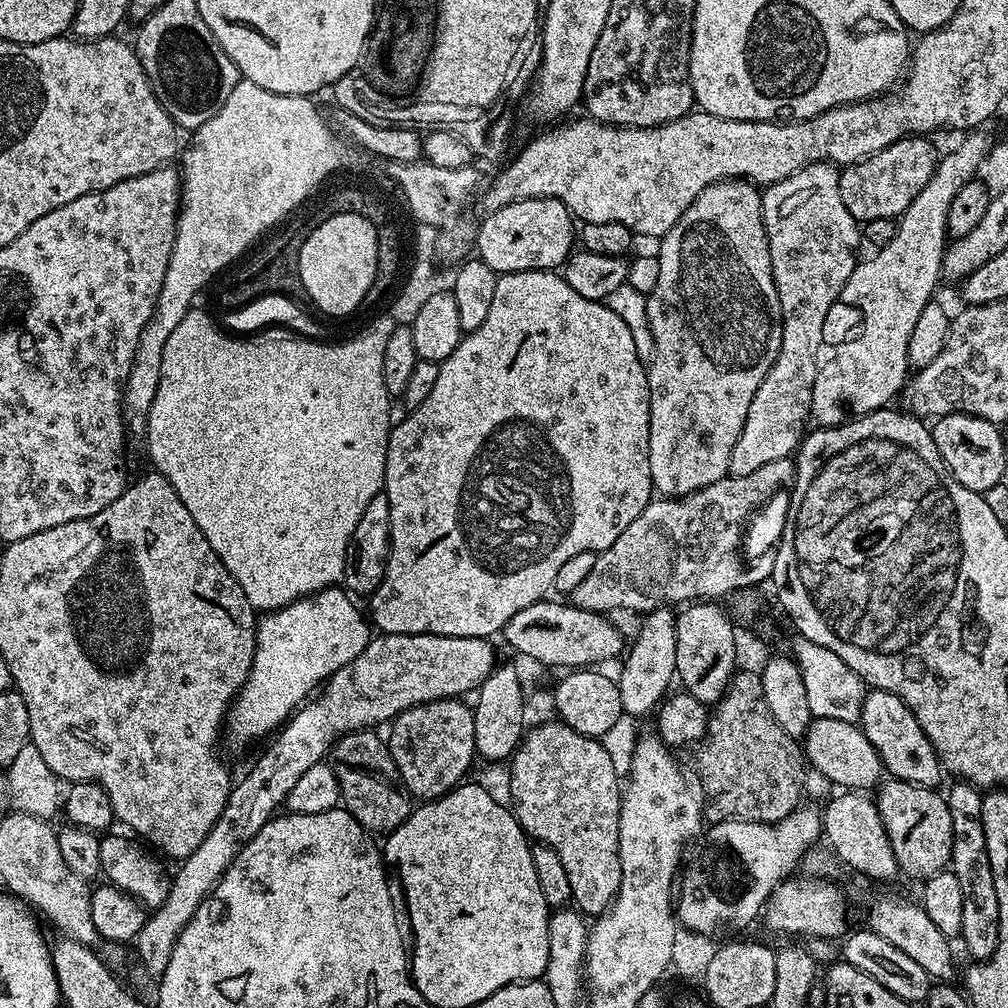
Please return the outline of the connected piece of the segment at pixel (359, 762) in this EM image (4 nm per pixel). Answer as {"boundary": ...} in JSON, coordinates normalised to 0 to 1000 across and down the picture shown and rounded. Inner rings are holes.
{"boundary":[[[369,724],[345,726],[329,739],[327,754],[337,774],[339,801],[366,826],[384,827],[403,815],[411,794],[405,783],[394,777],[395,760],[385,746],[384,737],[371,727]]]}

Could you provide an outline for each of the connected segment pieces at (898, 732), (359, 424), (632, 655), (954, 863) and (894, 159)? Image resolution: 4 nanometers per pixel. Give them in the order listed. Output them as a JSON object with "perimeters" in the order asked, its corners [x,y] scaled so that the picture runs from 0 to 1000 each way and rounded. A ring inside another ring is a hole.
{"perimeters":[[[[865,683],[857,691],[851,718],[856,722],[859,732],[863,732],[863,740],[867,740],[873,749],[882,771],[916,782],[929,782],[932,779],[935,771],[933,753],[929,751],[927,740],[923,740],[923,732],[919,732],[915,720],[911,720],[911,712],[907,712],[895,692],[874,683]]],[[[187,309],[185,315],[181,315],[181,319],[177,319],[177,324],[173,326],[173,331],[169,331],[169,335],[165,335],[165,347],[161,347],[161,367],[157,375],[157,389],[153,391],[153,399],[147,408],[147,427],[145,430],[147,452],[151,455],[152,462],[163,471],[160,473],[162,473],[165,479],[173,482],[177,494],[181,494],[181,502],[185,502],[185,506],[188,506],[188,514],[192,514],[192,518],[196,518],[196,526],[200,526],[200,530],[204,530],[204,538],[208,538],[208,542],[218,551],[218,557],[222,559],[224,565],[228,565],[228,569],[234,574],[236,581],[240,581],[240,585],[244,589],[250,604],[255,608],[265,609],[273,607],[276,603],[282,603],[286,599],[291,599],[302,591],[317,587],[320,583],[336,580],[340,576],[345,539],[349,537],[349,531],[359,514],[359,510],[365,505],[367,498],[378,491],[381,483],[381,467],[383,466],[385,431],[387,428],[387,420],[385,421],[385,400],[387,400],[387,394],[381,382],[381,348],[383,347],[383,339],[387,335],[387,331],[395,322],[387,313],[380,312],[358,333],[353,333],[350,337],[347,337],[347,335],[342,336],[341,341],[337,345],[313,345],[313,341],[299,340],[279,329],[267,329],[264,333],[258,333],[258,337],[246,337],[246,341],[238,341],[238,337],[222,337],[222,333],[218,333],[218,329],[214,329],[214,325],[210,325],[211,314],[207,311],[194,309]]],[[[663,601],[648,602],[651,604],[636,617],[635,624],[631,627],[631,636],[628,639],[626,636],[618,652],[619,664],[613,670],[613,678],[617,700],[624,711],[639,710],[643,705],[646,707],[658,695],[664,686],[663,678],[671,671],[672,608],[659,602]]],[[[947,775],[938,789],[943,813],[943,851],[941,860],[950,874],[954,890],[952,933],[965,953],[980,952],[990,937],[990,887],[987,886],[981,847],[978,846],[977,823],[974,822],[971,783],[956,775]]],[[[905,133],[900,137],[888,139],[879,149],[871,149],[863,157],[859,157],[853,163],[838,166],[833,172],[833,188],[835,188],[835,200],[839,200],[839,208],[851,220],[862,220],[865,218],[876,218],[878,216],[892,216],[897,213],[897,209],[907,200],[907,196],[923,181],[931,162],[931,151],[925,148],[925,143],[913,133]]]]}

